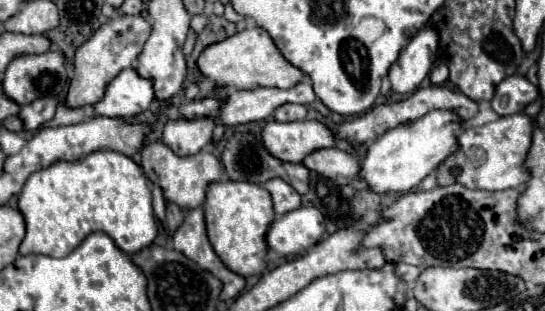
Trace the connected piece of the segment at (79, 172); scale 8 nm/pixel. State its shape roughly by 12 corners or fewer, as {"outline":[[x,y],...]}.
{"outline":[[118,151],[58,161],[18,195],[20,255],[90,233],[134,255],[158,233],[148,181]]}

